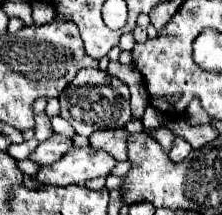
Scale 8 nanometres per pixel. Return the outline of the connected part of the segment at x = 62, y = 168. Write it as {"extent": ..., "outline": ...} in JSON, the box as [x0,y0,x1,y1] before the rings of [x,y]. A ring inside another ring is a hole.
{"extent":[36,146,114,186],"outline":[[[92,146],[72,148],[70,154],[64,154],[58,162],[40,168],[36,178],[50,186],[84,186],[86,180],[106,178],[114,166],[114,158],[104,150],[94,150]]]}

